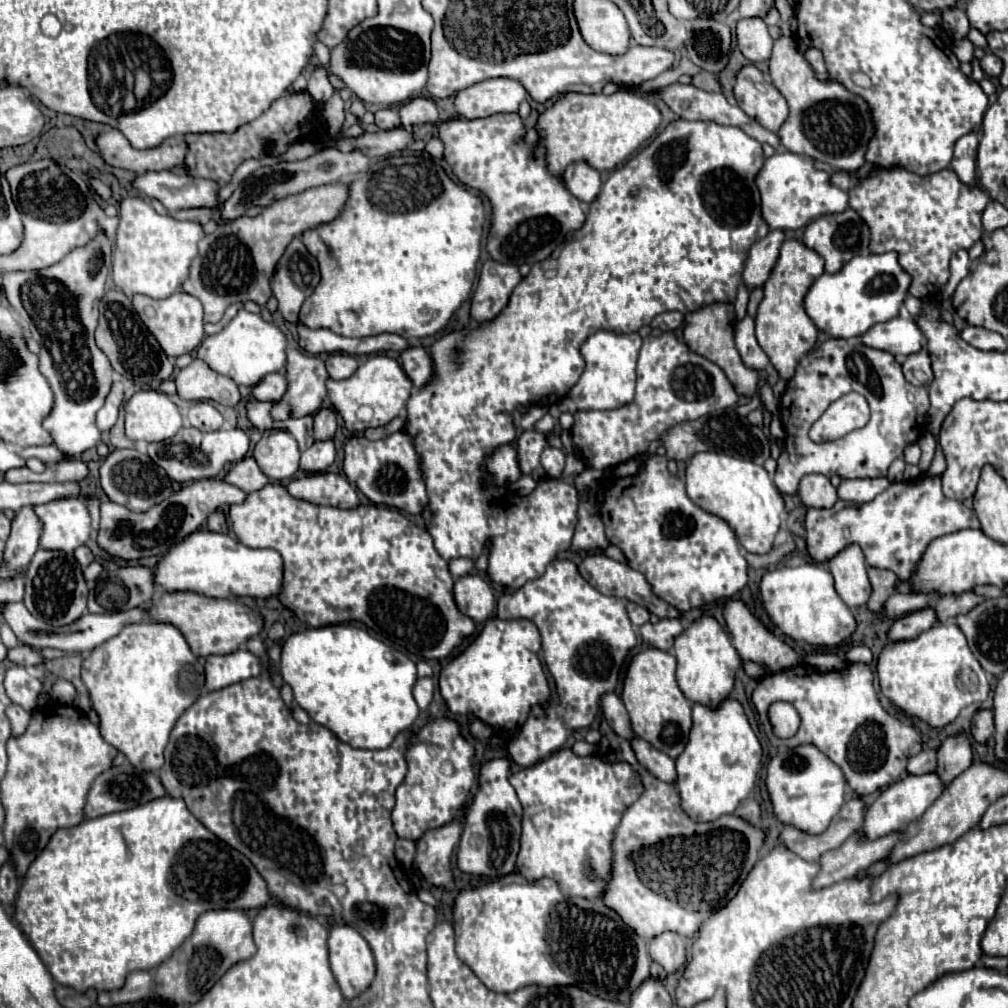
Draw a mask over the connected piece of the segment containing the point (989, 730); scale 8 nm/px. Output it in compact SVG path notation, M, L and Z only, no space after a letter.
M982 709L982 711L976 711L974 713L970 733L972 733L974 741L978 741L980 745L986 745L988 743L988 739L994 733L994 717L992 717L992 711L990 709Z

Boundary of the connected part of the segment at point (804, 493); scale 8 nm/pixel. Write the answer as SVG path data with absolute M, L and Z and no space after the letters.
M806 475L800 481L800 499L806 507L832 507L838 501L836 487L826 475Z

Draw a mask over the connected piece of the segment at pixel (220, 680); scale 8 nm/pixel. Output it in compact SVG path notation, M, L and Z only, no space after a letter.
M246 649L228 655L210 655L206 659L206 689L216 691L226 685L260 675L260 659Z

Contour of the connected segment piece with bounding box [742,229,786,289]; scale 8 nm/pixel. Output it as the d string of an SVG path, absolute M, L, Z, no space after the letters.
M776 229L776 231L770 231L770 235L766 235L766 239L760 239L758 243L752 245L750 257L748 257L744 273L742 273L742 281L748 289L754 289L754 287L760 287L766 283L770 271L774 269L774 265L778 261L784 239L786 239L784 231Z

